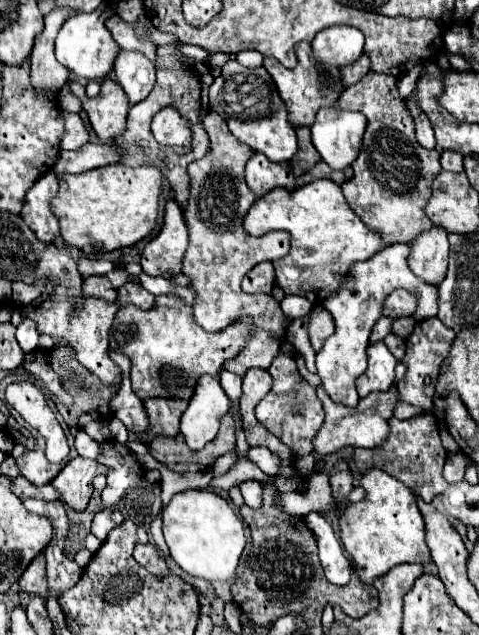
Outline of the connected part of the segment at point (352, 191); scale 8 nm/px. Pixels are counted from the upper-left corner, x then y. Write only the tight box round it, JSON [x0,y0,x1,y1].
[340,71,442,245]

